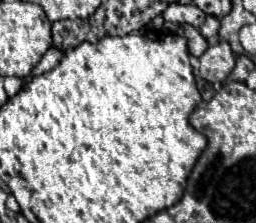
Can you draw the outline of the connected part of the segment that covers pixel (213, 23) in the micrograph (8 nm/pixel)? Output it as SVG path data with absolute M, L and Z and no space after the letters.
M207 16L207 20L205 20L205 24L199 28L201 30L201 34L205 36L205 38L209 38L209 36L217 36L217 32L219 32L219 18L215 18L215 16Z

